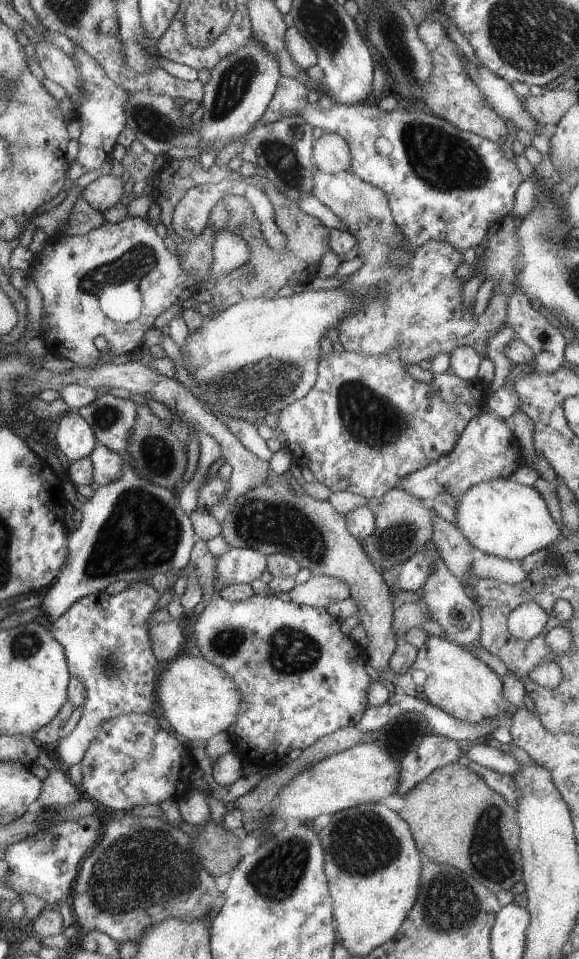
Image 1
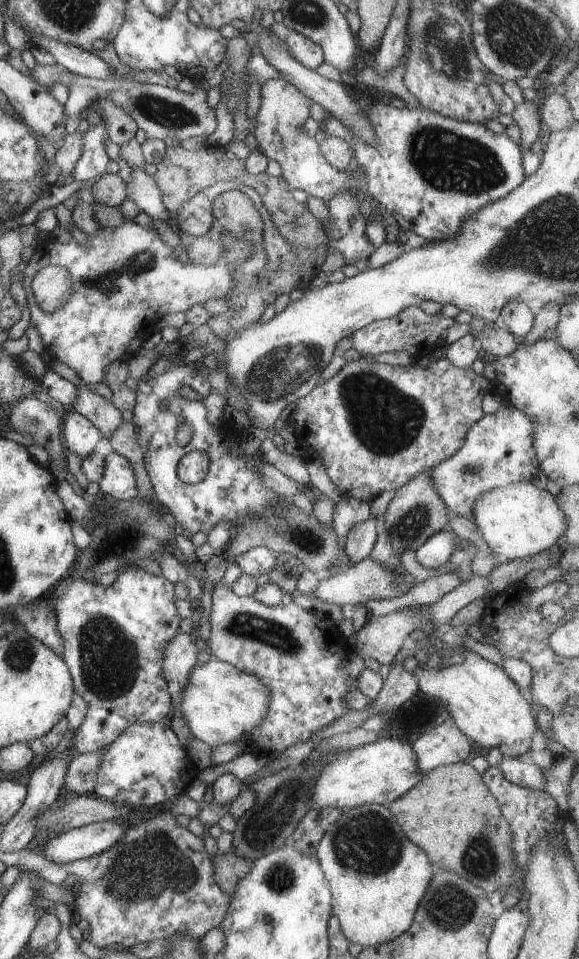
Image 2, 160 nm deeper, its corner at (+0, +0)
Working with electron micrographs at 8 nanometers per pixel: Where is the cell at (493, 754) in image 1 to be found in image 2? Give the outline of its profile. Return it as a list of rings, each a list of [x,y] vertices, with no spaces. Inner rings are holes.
[[[504,757],[498,767],[511,783],[535,791],[544,791],[546,784],[545,769],[528,758]]]

